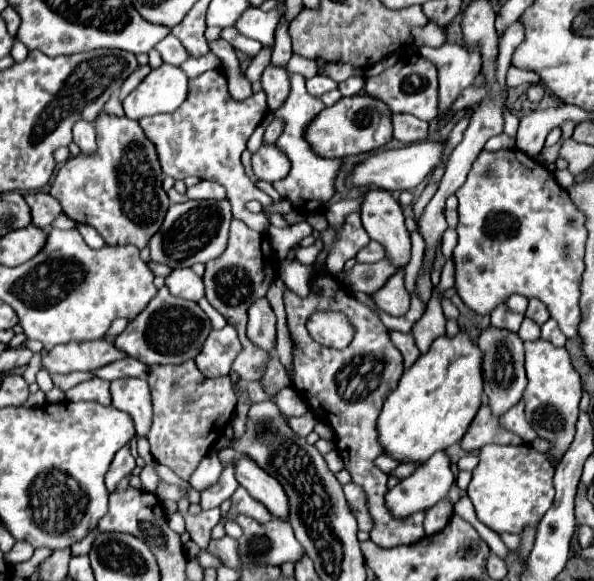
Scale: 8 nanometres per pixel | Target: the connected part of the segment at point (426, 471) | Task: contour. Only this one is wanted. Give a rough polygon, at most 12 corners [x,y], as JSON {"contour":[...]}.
{"contour":[[445,452],[433,454],[385,494],[393,518],[427,512],[455,482]]}

